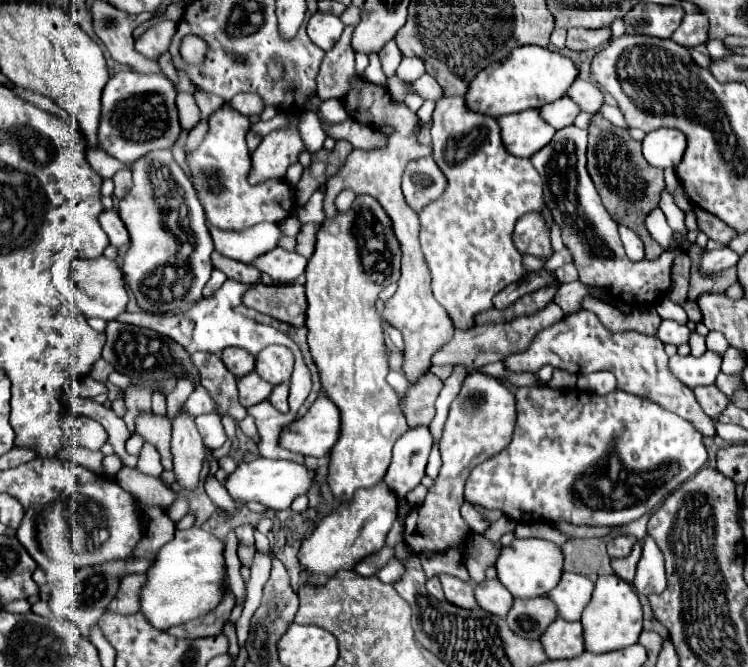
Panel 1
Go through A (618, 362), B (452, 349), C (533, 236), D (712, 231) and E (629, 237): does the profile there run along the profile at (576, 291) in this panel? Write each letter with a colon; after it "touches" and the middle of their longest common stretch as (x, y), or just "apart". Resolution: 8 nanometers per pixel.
A: touches (572, 312)
B: touches (559, 306)
C: apart
D: apart
E: apart

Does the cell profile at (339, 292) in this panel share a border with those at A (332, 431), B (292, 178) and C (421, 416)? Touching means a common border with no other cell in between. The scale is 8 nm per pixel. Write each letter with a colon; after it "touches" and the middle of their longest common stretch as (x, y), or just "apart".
A: touches (340, 418)
B: apart
C: touches (402, 413)

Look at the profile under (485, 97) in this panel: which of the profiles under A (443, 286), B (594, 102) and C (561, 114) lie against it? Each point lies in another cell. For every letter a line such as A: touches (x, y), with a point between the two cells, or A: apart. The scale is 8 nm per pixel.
A: touches (477, 111)
B: touches (569, 87)
C: touches (553, 101)

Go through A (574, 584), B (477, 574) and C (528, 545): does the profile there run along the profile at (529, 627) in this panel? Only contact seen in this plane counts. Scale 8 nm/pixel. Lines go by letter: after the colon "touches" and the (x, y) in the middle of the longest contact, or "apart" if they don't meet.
A: touches (555, 604)
B: apart
C: touches (530, 598)

